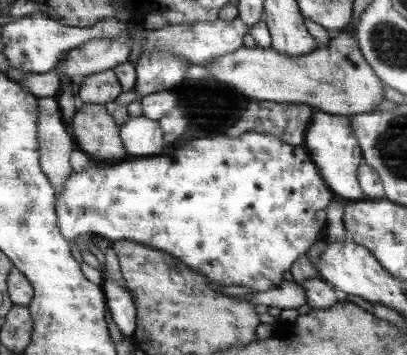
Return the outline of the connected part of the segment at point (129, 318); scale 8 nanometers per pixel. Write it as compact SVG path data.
M106 277L103 285L115 324L125 337L131 338L136 327L134 297L127 287L121 286L113 277Z

